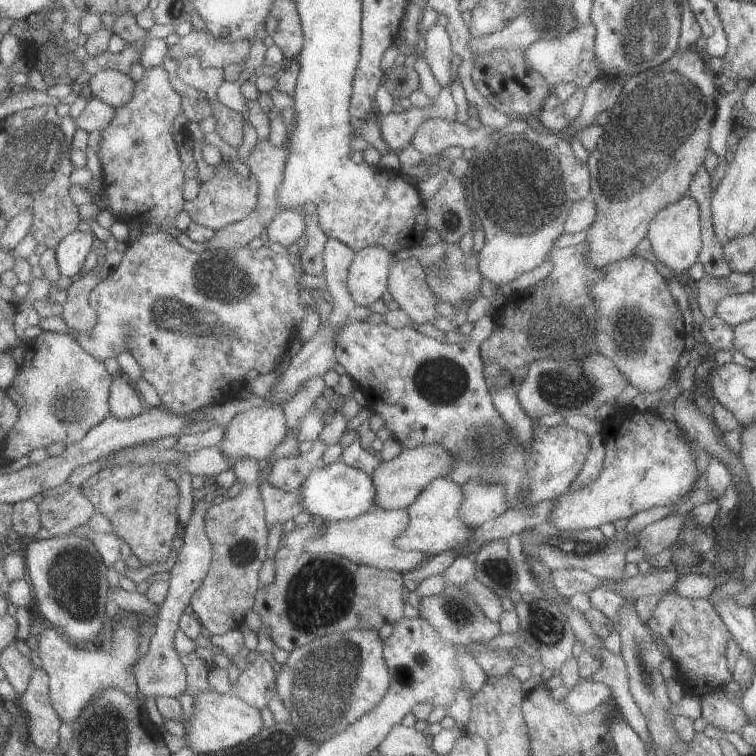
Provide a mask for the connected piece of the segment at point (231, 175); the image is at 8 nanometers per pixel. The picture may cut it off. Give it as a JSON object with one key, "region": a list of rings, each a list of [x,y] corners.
{"region":[[[221,163],[219,168],[218,174],[210,182],[202,184],[200,196],[192,201],[187,200],[186,208],[184,208],[193,223],[217,232],[249,218],[250,214],[257,210],[261,195],[261,184],[255,175],[252,174],[250,178],[246,178],[240,172],[236,172],[234,168],[226,166],[226,163]]]}

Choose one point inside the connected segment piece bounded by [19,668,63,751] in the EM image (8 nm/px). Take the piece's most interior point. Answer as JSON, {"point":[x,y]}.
{"point":[44,724]}

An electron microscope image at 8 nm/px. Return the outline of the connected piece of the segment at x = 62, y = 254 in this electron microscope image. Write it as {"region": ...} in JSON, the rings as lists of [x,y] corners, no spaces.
{"region":[[[72,232],[57,247],[58,261],[64,276],[75,280],[82,276],[86,262],[93,253],[96,239],[98,238],[93,233]]]}

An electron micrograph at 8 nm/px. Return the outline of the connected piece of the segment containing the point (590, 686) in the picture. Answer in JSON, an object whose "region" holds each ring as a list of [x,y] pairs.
{"region":[[[591,681],[575,685],[570,692],[566,691],[562,702],[568,712],[586,714],[610,699],[611,692],[604,684]]]}

